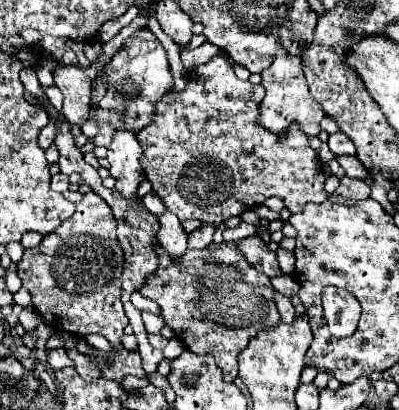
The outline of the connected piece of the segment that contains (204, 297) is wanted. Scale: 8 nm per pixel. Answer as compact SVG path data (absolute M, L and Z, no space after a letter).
M213 241L211 247L205 247L203 251L187 249L183 255L179 255L179 259L171 259L161 247L155 247L155 255L159 255L159 267L155 275L151 275L147 283L143 283L143 289L139 289L139 293L159 305L161 317L189 351L197 355L213 355L223 371L223 379L227 383L235 381L237 355L247 347L249 339L253 339L259 333L259 329L271 329L281 323L275 305L275 291L269 277L251 267L251 263L245 259L237 243L233 241L223 243Z

